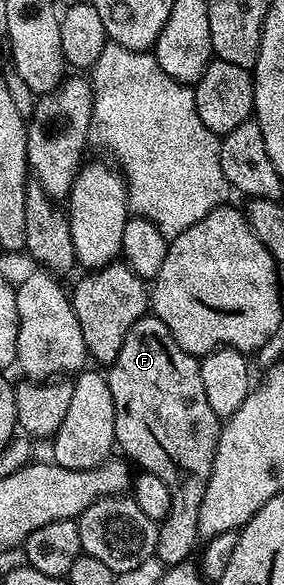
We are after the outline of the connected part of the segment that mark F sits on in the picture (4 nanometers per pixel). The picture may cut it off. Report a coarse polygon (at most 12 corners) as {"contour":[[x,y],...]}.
{"contour":[[145,315],[107,370],[118,449],[170,487],[154,555],[201,538],[222,419]]}

